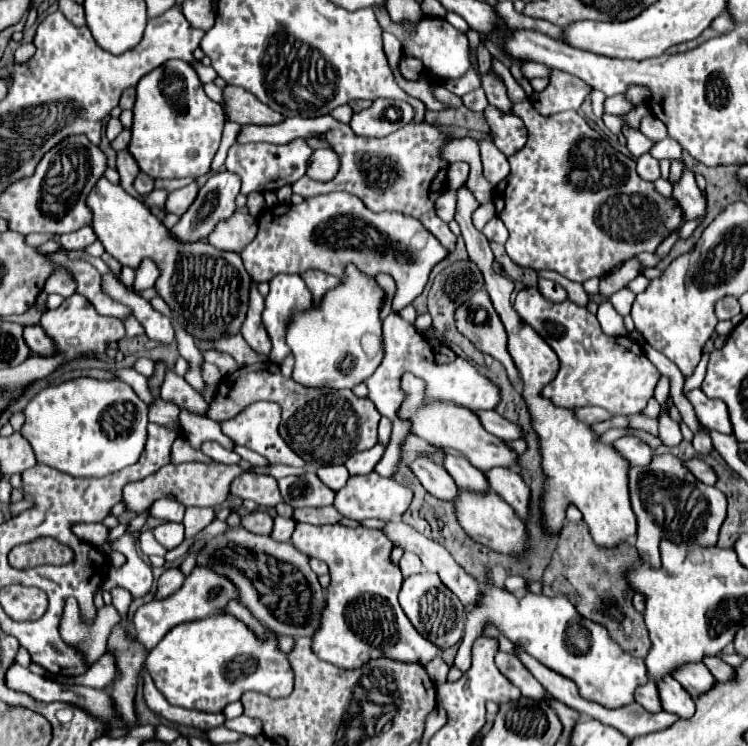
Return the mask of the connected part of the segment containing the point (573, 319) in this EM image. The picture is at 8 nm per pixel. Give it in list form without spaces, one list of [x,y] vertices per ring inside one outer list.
[[[537,287],[521,289],[513,309],[523,323],[533,327],[549,343],[561,361],[557,377],[543,389],[543,395],[557,407],[595,405],[615,415],[639,415],[645,409],[661,373],[635,339],[605,335],[597,317],[587,307],[579,307],[569,299],[553,303]]]

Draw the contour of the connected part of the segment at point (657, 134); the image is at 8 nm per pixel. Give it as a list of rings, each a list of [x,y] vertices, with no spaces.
[[[645,117],[645,119],[641,119],[639,131],[645,137],[649,137],[651,141],[661,141],[661,139],[667,137],[667,127],[657,117]]]

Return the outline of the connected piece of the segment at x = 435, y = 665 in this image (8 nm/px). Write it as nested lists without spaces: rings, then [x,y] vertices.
[[[437,655],[433,661],[429,661],[429,663],[425,665],[425,669],[427,669],[429,677],[435,681],[435,686],[438,687],[441,683],[447,681],[447,675],[451,667],[443,661],[441,655]]]

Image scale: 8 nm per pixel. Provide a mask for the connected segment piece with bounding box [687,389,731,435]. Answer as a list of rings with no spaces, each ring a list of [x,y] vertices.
[[[693,389],[687,399],[695,407],[697,419],[711,431],[731,433],[731,421],[727,413],[727,405],[721,399],[709,399],[701,389]]]

